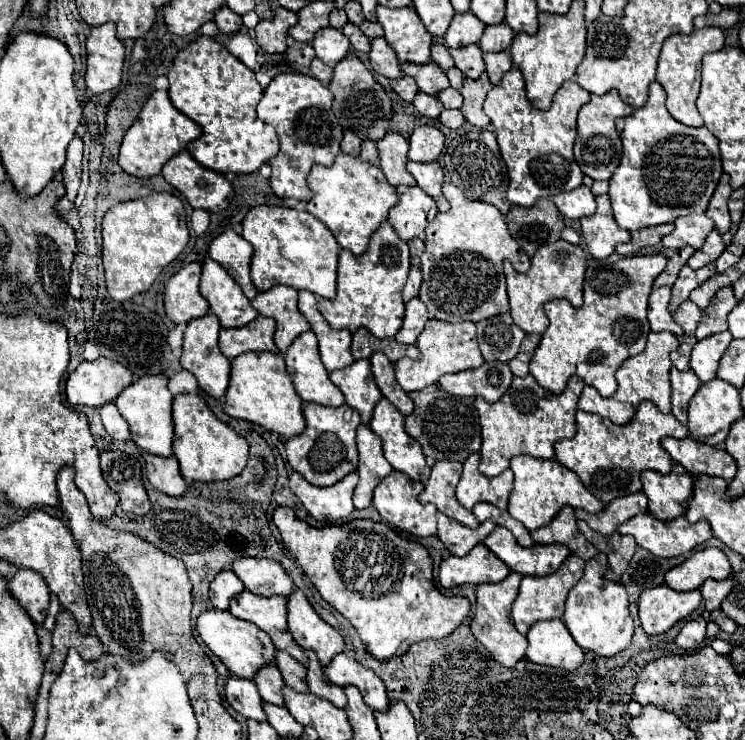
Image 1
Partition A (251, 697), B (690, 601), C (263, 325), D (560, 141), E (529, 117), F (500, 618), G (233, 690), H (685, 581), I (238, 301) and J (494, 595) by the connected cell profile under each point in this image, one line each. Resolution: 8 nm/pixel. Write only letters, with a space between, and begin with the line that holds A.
A G
B
C
D E
F J
H
I

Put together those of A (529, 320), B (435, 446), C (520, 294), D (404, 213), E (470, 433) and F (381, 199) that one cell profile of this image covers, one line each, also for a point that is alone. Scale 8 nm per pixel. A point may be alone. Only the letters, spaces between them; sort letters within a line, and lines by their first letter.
A C
B E
D
F

